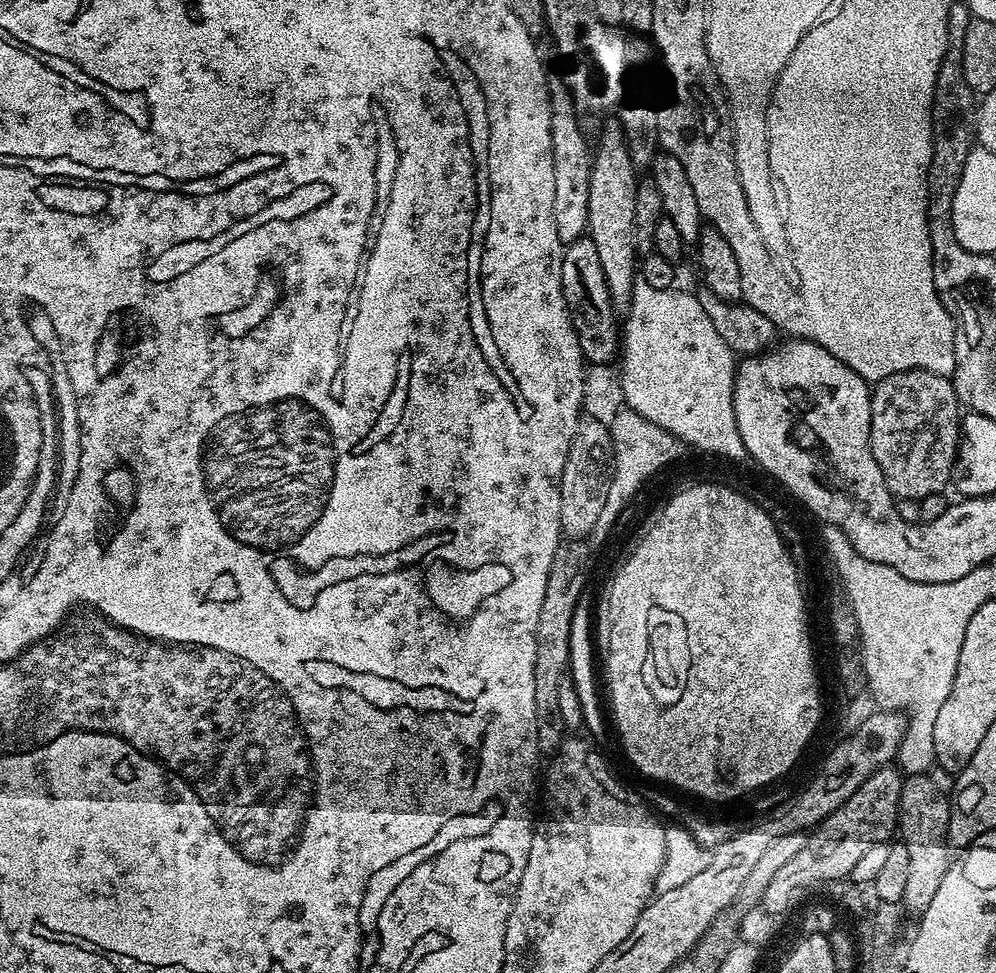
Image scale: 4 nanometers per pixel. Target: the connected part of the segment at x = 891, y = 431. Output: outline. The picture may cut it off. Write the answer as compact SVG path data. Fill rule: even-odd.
M906 370L875 381L871 393L870 446L893 497L919 502L930 494L944 492L956 464L962 419L962 405L951 379L933 372Z

